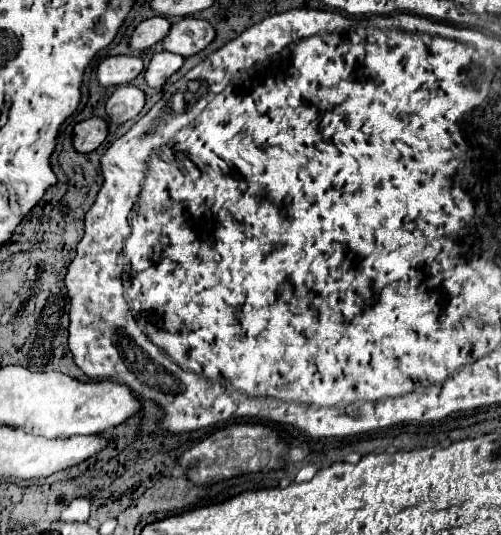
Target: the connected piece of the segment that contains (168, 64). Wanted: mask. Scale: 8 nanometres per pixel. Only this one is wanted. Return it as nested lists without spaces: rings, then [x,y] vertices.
[[[171,52],[153,54],[149,68],[145,70],[147,84],[153,88],[161,88],[183,66],[183,62],[185,62],[185,58],[179,54],[171,54]]]

